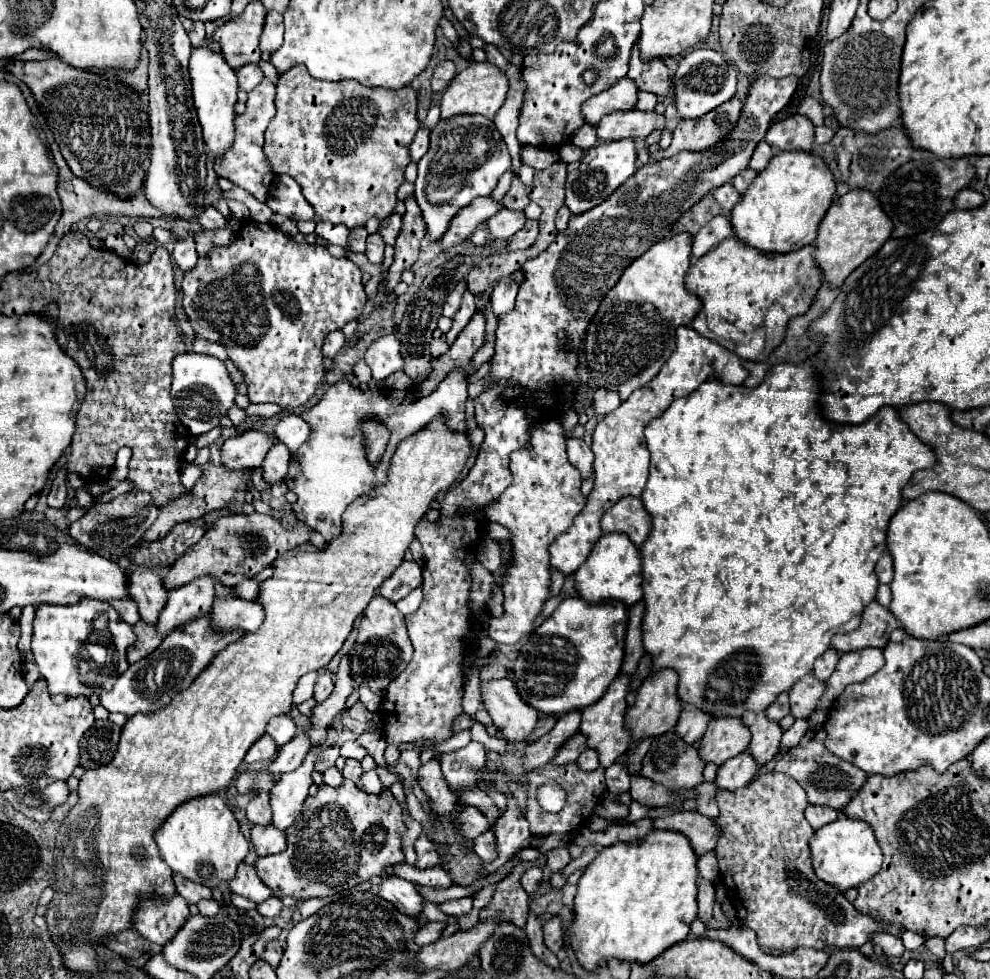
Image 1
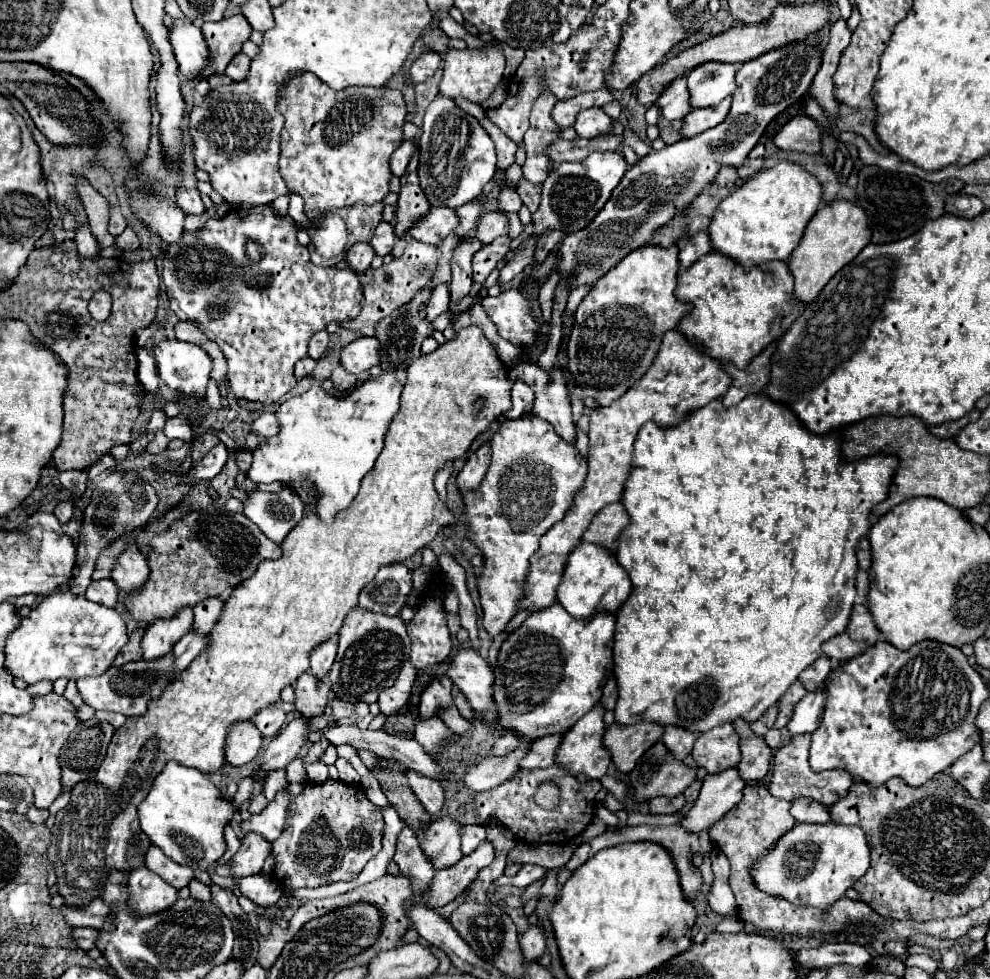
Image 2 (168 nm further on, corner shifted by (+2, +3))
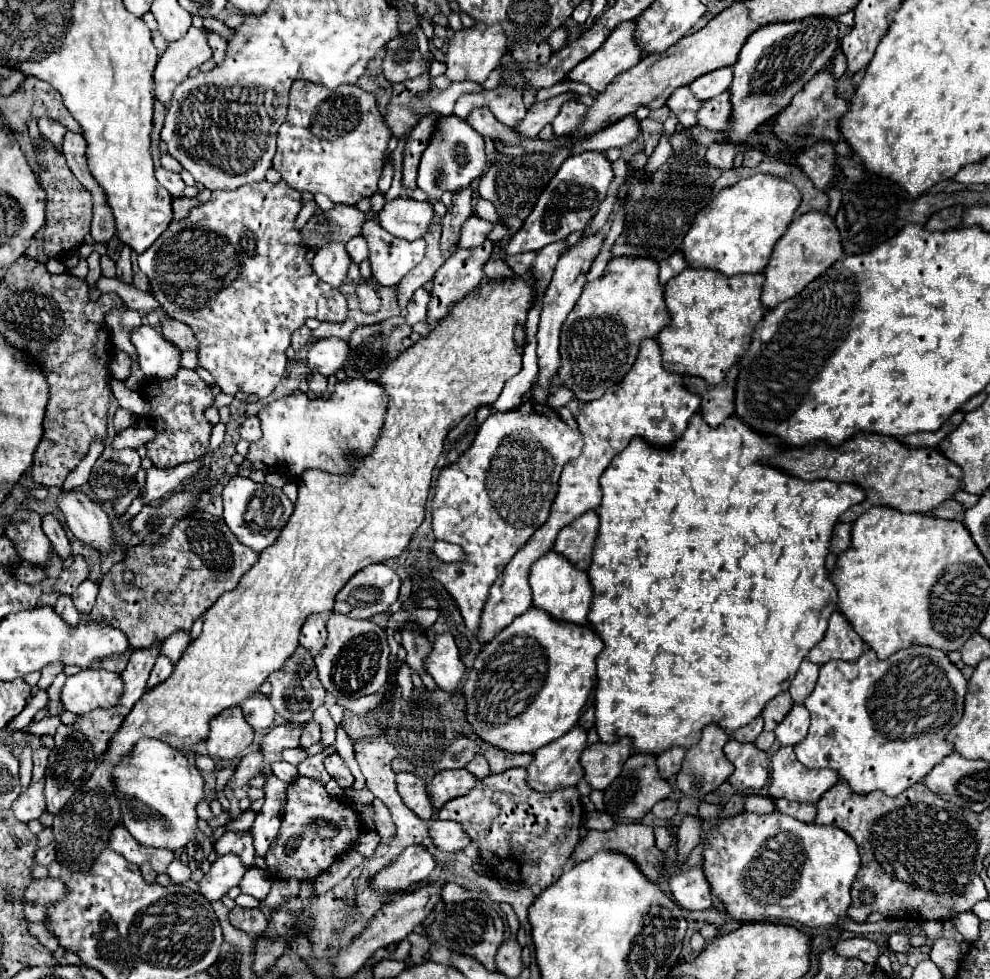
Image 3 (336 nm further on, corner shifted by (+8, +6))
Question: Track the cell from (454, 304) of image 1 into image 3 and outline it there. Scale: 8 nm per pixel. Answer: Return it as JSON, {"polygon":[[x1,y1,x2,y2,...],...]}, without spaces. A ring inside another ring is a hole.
{"polygon":[[417,289,413,299,407,305,407,317,405,321,409,325,415,325,419,321,427,319,427,305,429,305,429,293,425,289]]}

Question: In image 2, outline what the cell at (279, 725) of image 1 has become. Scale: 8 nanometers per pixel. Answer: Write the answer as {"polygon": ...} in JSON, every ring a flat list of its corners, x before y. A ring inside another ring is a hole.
{"polygon":[[267,706,267,708,261,708,255,718,253,718,253,724,259,728,259,732,265,736,265,738,275,738,275,734,281,730,283,722,285,722,285,712,279,708,279,706]]}

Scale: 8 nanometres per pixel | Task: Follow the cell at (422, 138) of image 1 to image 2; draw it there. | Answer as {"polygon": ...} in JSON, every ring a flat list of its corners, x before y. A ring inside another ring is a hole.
{"polygon":[[409,140,409,142,403,142,401,146,399,146,399,150,395,150,395,154,391,156,391,162,389,162,389,166,391,166,391,172,395,174,395,176,403,176,405,174,405,168,407,168,407,162,411,160,411,154,415,152,415,144,413,144,413,140]]}

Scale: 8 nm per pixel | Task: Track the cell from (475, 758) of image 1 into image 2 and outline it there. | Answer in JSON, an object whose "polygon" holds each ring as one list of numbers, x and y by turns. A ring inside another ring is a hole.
{"polygon":[[435,716,415,722,415,740,429,752,443,746,443,740,451,736,451,730]]}

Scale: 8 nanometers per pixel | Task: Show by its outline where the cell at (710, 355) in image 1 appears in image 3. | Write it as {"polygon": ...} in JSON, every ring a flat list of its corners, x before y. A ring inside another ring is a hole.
{"polygon":[[645,339,641,343,639,355,633,363,633,369,625,375,621,383,605,391,601,399,589,401,583,405,577,423,579,431,583,435,583,451,573,463,567,463,563,467,561,479,559,479,559,493,553,501,551,515,543,527,539,527,531,539,517,551,517,555,509,561,505,567,505,573,497,579,495,589,497,595,529,595,529,567,533,563,549,553,555,545,555,539,563,527,573,523,577,517,581,517,585,511,599,507,601,503,601,473,609,467,615,455,619,455,627,443,633,437,641,437,653,447,673,447,673,441,683,435,691,415,699,409,701,395,695,395,685,389,683,375,671,373,663,367,663,357,659,343,655,339]]}

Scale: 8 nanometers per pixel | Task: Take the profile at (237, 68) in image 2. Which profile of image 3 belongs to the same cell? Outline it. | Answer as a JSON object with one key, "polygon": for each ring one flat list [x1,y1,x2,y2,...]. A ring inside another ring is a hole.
{"polygon":[[211,33,211,35,209,35,209,45,211,45,211,49,213,49,213,61,215,61,215,63,225,61,227,39,223,39,223,37,217,35,217,33]]}

